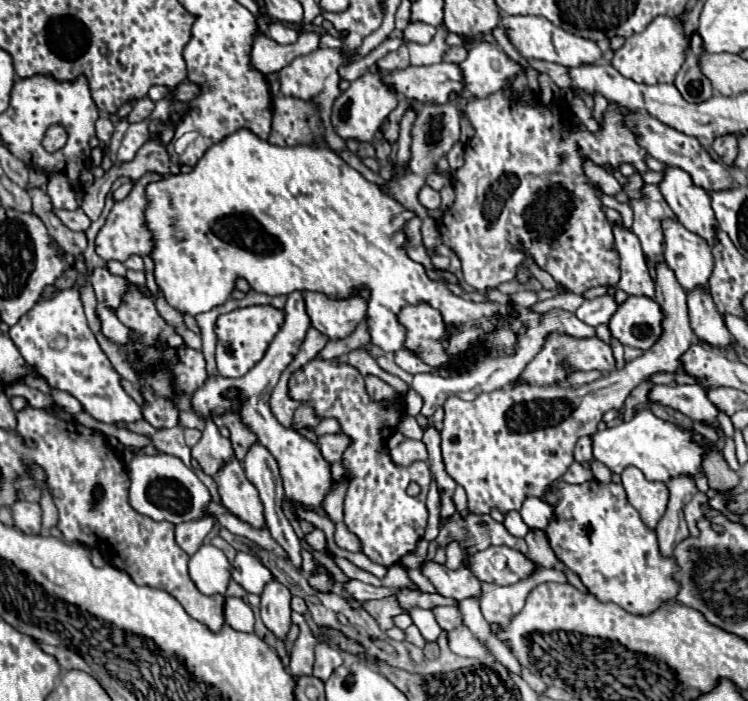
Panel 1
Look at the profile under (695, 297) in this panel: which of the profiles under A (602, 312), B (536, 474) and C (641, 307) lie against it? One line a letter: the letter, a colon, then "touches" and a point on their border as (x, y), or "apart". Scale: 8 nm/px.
A: apart
B: touches (689, 318)
C: apart

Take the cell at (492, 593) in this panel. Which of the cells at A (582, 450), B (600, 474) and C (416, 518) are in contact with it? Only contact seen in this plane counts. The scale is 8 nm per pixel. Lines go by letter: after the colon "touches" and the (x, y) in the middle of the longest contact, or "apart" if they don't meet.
A: apart
B: apart
C: apart

